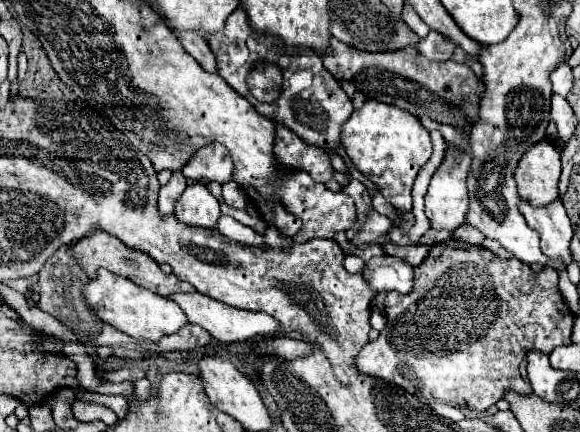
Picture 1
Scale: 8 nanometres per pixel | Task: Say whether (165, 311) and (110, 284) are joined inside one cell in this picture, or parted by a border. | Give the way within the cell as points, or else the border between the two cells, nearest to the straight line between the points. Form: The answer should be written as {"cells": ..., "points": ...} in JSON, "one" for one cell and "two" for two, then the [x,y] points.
{"cells":"one","points":[[129,303]]}

